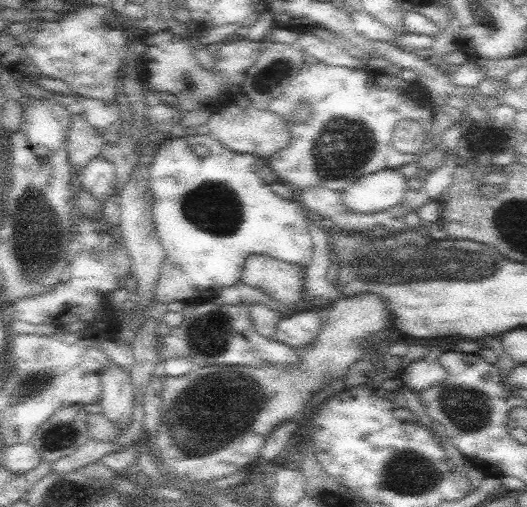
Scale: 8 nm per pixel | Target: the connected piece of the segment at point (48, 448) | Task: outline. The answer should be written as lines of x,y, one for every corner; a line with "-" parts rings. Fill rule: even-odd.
82,403
68,405
36,431
29,443
40,455
41,462
56,462
88,442
87,412
80,407

